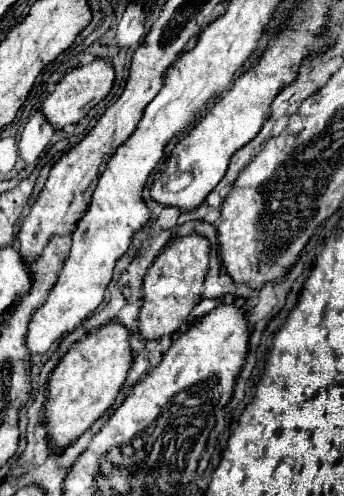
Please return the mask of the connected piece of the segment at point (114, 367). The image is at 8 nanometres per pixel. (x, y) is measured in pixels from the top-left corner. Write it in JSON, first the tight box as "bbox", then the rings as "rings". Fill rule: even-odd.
{"bbox":[45,322,133,448],"rings":[[[107,322],[105,326],[89,332],[83,340],[75,342],[71,350],[59,360],[47,384],[47,404],[45,404],[45,424],[49,428],[51,448],[67,448],[85,430],[93,426],[97,418],[109,410],[121,386],[125,384],[127,372],[133,366],[133,352],[129,344],[131,332],[121,322]]]}

